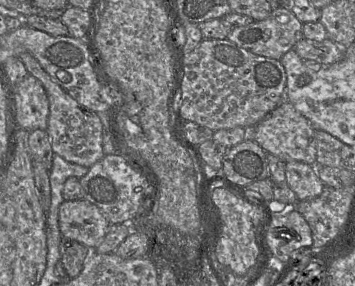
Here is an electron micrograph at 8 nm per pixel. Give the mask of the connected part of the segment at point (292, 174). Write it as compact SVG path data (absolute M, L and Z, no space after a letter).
M298 161L285 162L286 182L298 201L318 197L324 188L316 173L315 165Z

